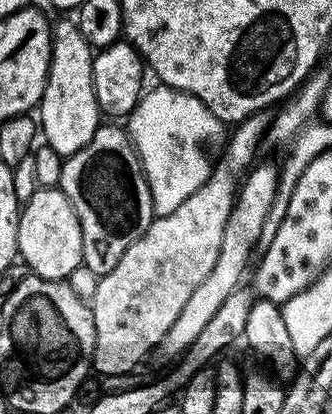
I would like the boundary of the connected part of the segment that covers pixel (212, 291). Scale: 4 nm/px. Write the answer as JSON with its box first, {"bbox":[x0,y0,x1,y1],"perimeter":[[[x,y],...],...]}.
{"bbox":[152,161,279,364],"perimeter":[[[259,161],[242,179],[242,185],[238,187],[238,199],[232,208],[232,216],[228,216],[228,225],[224,227],[224,240],[220,243],[220,256],[216,256],[216,265],[212,267],[212,272],[208,272],[208,280],[204,280],[204,284],[200,284],[200,288],[192,292],[188,304],[184,304],[180,316],[176,316],[172,328],[164,332],[164,340],[156,344],[152,352],[152,358],[156,361],[168,362],[167,364],[178,362],[190,345],[197,340],[200,332],[207,327],[212,316],[219,311],[224,300],[243,285],[241,282],[246,274],[246,265],[249,264],[254,250],[256,254],[259,249],[260,232],[264,232],[264,220],[268,220],[272,200],[276,200],[278,192],[279,167],[261,162]]]}

